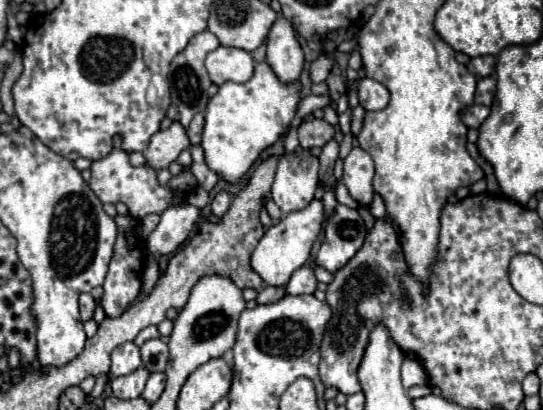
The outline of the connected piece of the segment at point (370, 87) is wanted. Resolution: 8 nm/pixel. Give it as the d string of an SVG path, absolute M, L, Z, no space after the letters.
M360 78L358 80L358 100L364 110L382 110L386 108L390 94L380 82L372 78Z

